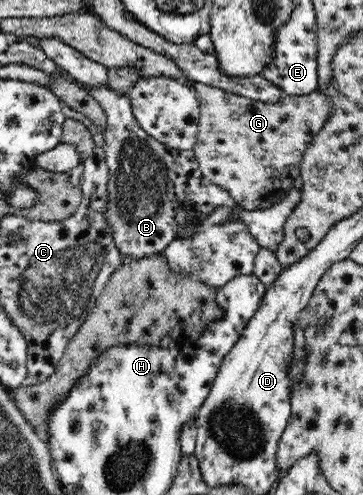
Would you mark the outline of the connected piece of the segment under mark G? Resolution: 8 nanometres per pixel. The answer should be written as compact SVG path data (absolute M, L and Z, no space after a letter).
M194 82L194 85L200 99L200 121L193 150L200 170L209 181L229 191L233 201L247 210L269 207L288 189L301 188L301 183L295 183L295 179L300 175L303 154L323 129L329 115L333 115L331 99L315 90L307 95L286 95L279 103L265 103L209 84Z

